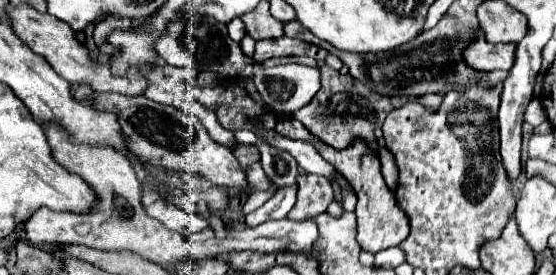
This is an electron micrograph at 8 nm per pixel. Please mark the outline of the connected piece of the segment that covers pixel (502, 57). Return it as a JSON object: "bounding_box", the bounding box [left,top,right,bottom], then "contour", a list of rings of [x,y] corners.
{"bounding_box":[464,33,516,71],"contour":[[[480,33],[476,41],[464,51],[464,59],[474,69],[510,71],[514,65],[514,53],[516,53],[516,45],[492,45],[486,43],[484,35]]]}

